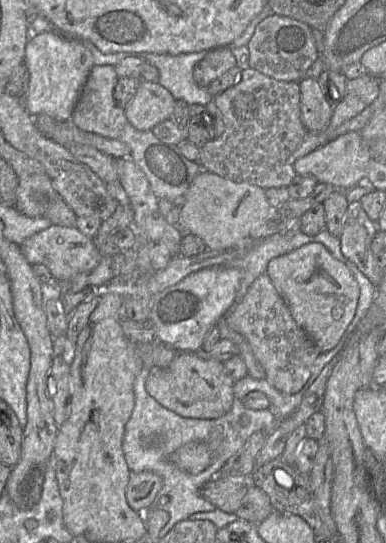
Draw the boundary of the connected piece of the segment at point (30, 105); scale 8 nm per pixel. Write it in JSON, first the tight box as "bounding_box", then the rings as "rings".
{"bounding_box":[19,31,95,120],"rings":[[[58,31],[39,33],[25,45],[24,64],[30,74],[29,87],[26,95],[19,98],[22,98],[26,110],[31,115],[46,114],[56,120],[71,120],[83,86],[95,65],[84,41]]]}

